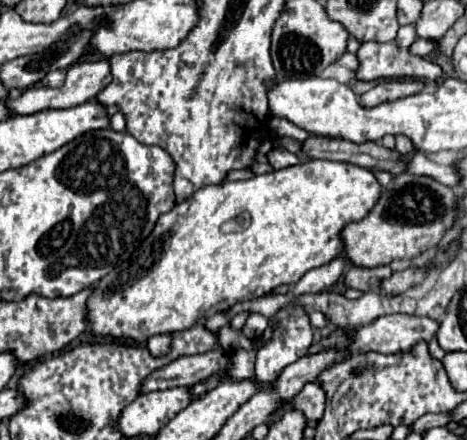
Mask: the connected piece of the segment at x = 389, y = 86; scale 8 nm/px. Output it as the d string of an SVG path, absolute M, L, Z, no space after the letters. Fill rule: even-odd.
M391 80L391 82L379 82L375 88L371 88L367 94L359 98L363 106L379 106L381 102L407 98L409 94L419 94L423 90L421 80Z

